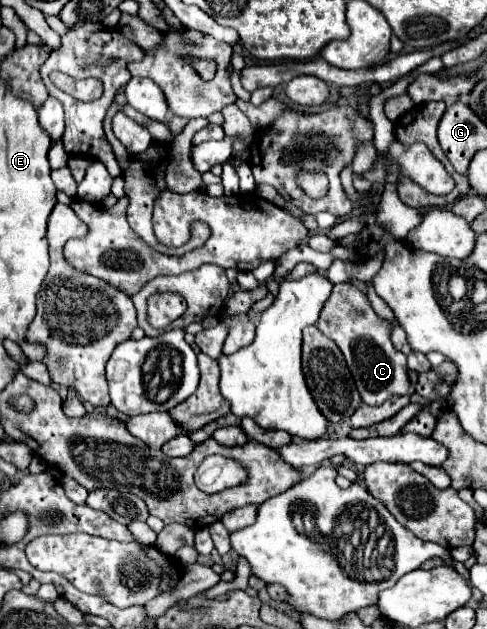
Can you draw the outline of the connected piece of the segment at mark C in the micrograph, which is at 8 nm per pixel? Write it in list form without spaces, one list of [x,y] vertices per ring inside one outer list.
[[[335,284],[331,298],[319,314],[317,328],[343,352],[365,404],[379,406],[391,396],[411,396],[415,392],[415,380],[407,368],[407,356],[395,350],[387,322],[377,318],[369,300],[353,284]]]

